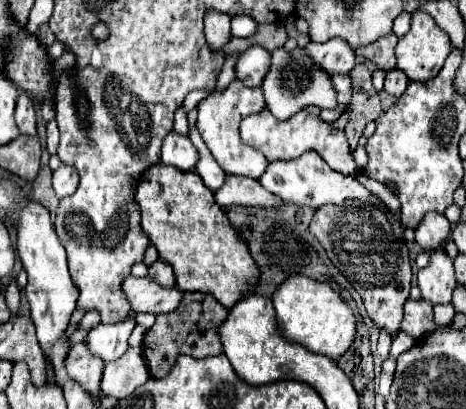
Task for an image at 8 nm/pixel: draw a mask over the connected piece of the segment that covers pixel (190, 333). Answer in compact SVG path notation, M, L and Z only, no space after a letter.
M184 293L180 307L172 313L158 315L156 323L152 329L144 335L142 341L142 351L148 361L150 375L156 379L162 379L170 373L170 369L176 365L176 359L180 355L190 355L190 357L214 357L222 353L222 345L218 341L216 329L218 325L226 319L228 309L220 305L212 295L206 293Z

